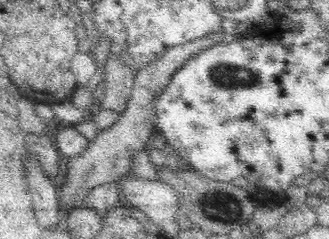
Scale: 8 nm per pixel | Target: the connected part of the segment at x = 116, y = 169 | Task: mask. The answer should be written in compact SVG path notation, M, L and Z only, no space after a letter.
M224 30L214 33L209 37L199 38L179 47L167 49L162 55L147 64L145 68L134 74L134 85L127 108L124 110L121 118L112 124L109 129L104 129L97 134L93 142L88 142L86 149L76 157L68 161L67 176L57 190L57 201L59 208L64 206L69 212L71 209L82 205L86 199L90 199L90 190L101 186L102 184L119 181L131 171L131 158L135 152L146 150L146 143L149 137L156 132L156 114L154 102L155 99L165 90L165 87L175 76L175 72L191 58L196 52L213 48L223 40Z

